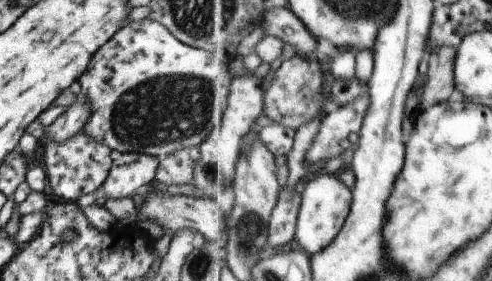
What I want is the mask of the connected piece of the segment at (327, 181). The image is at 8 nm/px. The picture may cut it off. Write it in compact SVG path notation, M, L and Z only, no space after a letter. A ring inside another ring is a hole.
M336 174L321 175L307 183L298 221L297 242L310 254L326 251L345 228L354 204L354 190L351 189Z

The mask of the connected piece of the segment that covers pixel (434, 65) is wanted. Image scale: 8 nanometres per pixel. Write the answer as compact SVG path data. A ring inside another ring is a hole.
M440 46L432 50L427 86L423 93L425 107L437 106L449 102L456 92L456 63L459 48L456 46Z

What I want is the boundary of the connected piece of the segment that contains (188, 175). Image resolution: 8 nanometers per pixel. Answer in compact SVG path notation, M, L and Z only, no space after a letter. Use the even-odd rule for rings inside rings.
M190 146L159 159L155 180L164 182L192 182L194 166L200 160L199 147Z

